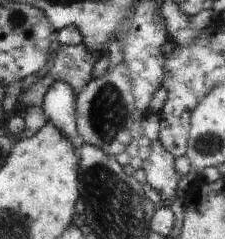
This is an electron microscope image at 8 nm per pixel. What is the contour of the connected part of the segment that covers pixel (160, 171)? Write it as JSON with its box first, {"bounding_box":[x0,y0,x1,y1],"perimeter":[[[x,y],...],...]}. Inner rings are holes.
{"bounding_box":[144,141,180,201],"perimeter":[[[162,141],[152,143],[150,157],[144,161],[144,171],[148,177],[148,185],[158,191],[162,201],[174,201],[178,197],[178,181],[180,175],[174,171],[174,157],[162,145]]]}

